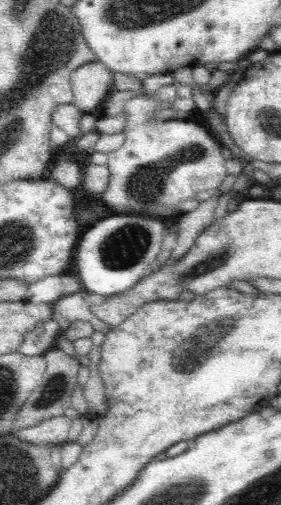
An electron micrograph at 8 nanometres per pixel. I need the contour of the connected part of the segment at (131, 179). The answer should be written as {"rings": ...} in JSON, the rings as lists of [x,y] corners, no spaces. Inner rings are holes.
{"rings":[[[172,72],[150,75],[143,80],[140,95],[122,105],[121,109],[127,115],[123,131],[126,141],[116,151],[107,153],[110,180],[102,195],[102,201],[112,213],[162,218],[174,216],[181,202],[195,198],[200,192],[216,190],[229,175],[222,157],[223,145],[204,123],[150,118],[163,103],[142,93],[154,93],[172,83]]]}

